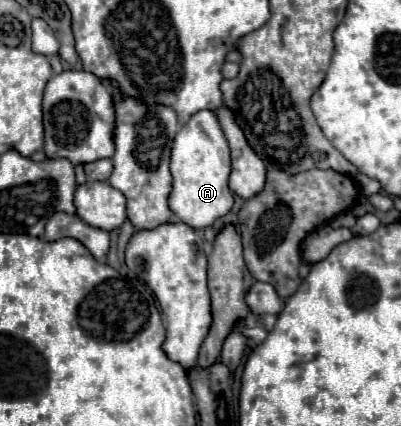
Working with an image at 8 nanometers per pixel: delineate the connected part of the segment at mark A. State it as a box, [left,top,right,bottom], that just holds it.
[168,111,234,229]

